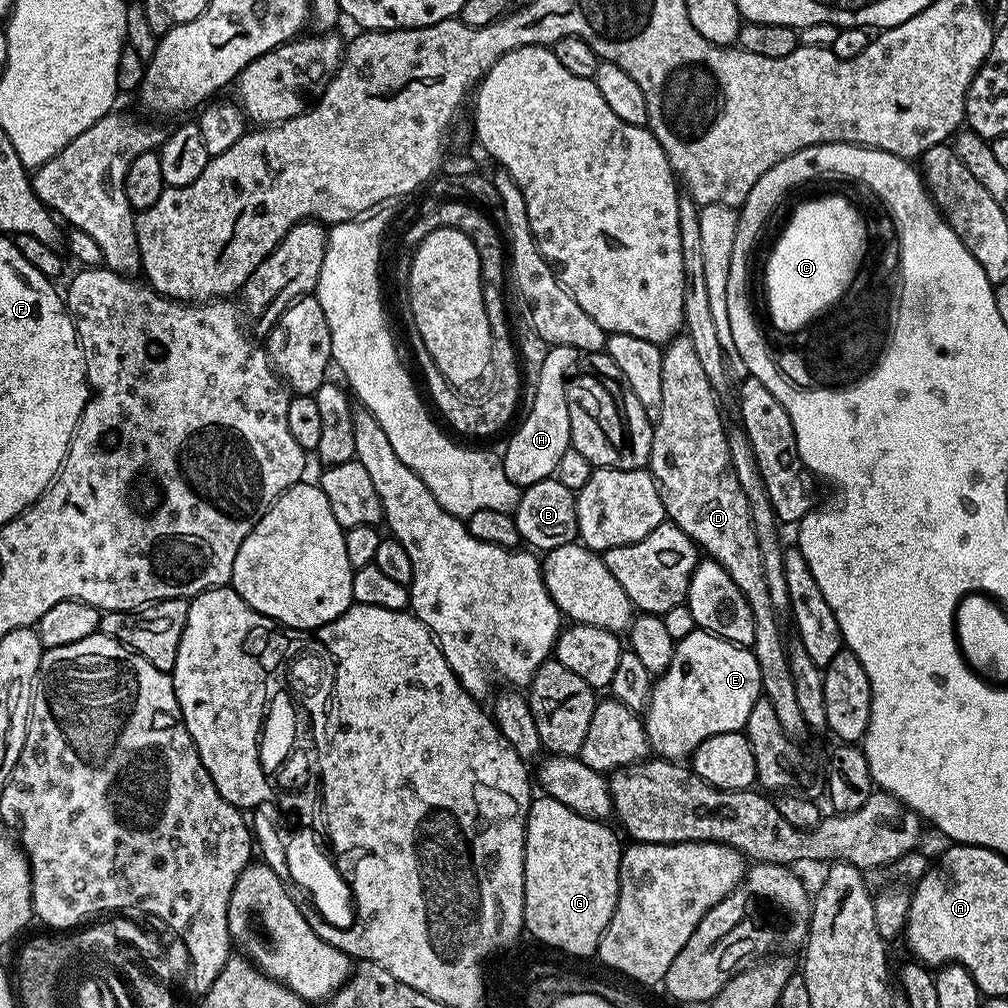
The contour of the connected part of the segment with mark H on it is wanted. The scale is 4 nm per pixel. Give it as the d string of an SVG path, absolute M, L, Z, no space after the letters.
M551 345L548 353L540 360L540 369L536 372L536 389L532 392L532 405L520 425L515 425L516 433L508 440L502 451L502 463L506 470L506 478L514 482L520 489L534 486L534 482L551 480L556 475L558 461L566 450L571 448L570 410L566 390L570 373L577 367L581 357L574 346Z

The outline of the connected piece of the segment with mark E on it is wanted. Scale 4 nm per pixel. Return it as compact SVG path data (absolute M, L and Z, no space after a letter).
M703 630L686 634L686 638L676 641L676 653L670 658L670 666L655 677L652 685L652 697L648 699L642 720L651 751L666 760L683 761L691 757L692 751L706 742L706 738L741 731L746 718L750 718L750 710L754 710L754 702L761 696L760 671L751 647L731 644L729 640Z

